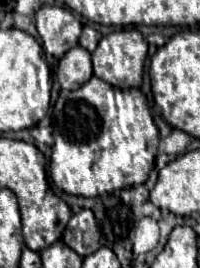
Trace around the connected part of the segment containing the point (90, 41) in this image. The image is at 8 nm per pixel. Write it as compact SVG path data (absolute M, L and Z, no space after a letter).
M83 27L83 35L79 39L79 45L91 53L91 51L95 51L95 47L97 47L97 43L99 43L101 37L103 35L99 31L95 31L93 27Z

